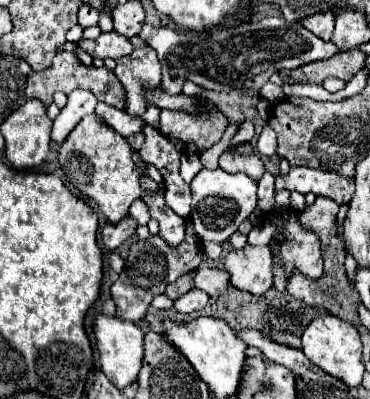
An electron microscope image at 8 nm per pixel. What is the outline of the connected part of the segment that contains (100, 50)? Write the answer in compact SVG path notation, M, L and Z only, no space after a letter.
M111 31L111 33L101 33L95 41L79 41L77 43L81 49L85 49L91 57L99 57L99 59L105 59L105 57L111 57L111 59L119 59L119 57L125 57L125 55L129 55L135 47L133 47L133 43L127 39L127 37L123 37L123 35L119 35L119 33L115 33L115 31Z

